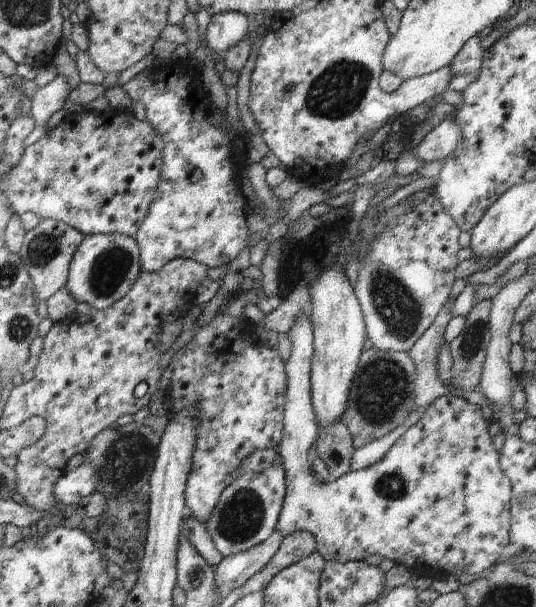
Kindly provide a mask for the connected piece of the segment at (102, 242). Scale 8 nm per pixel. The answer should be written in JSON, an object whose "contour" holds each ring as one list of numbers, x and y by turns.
{"contour":[[123,234,85,236,73,254,65,288,77,303,106,310,125,297,141,273,140,249,135,238]]}

